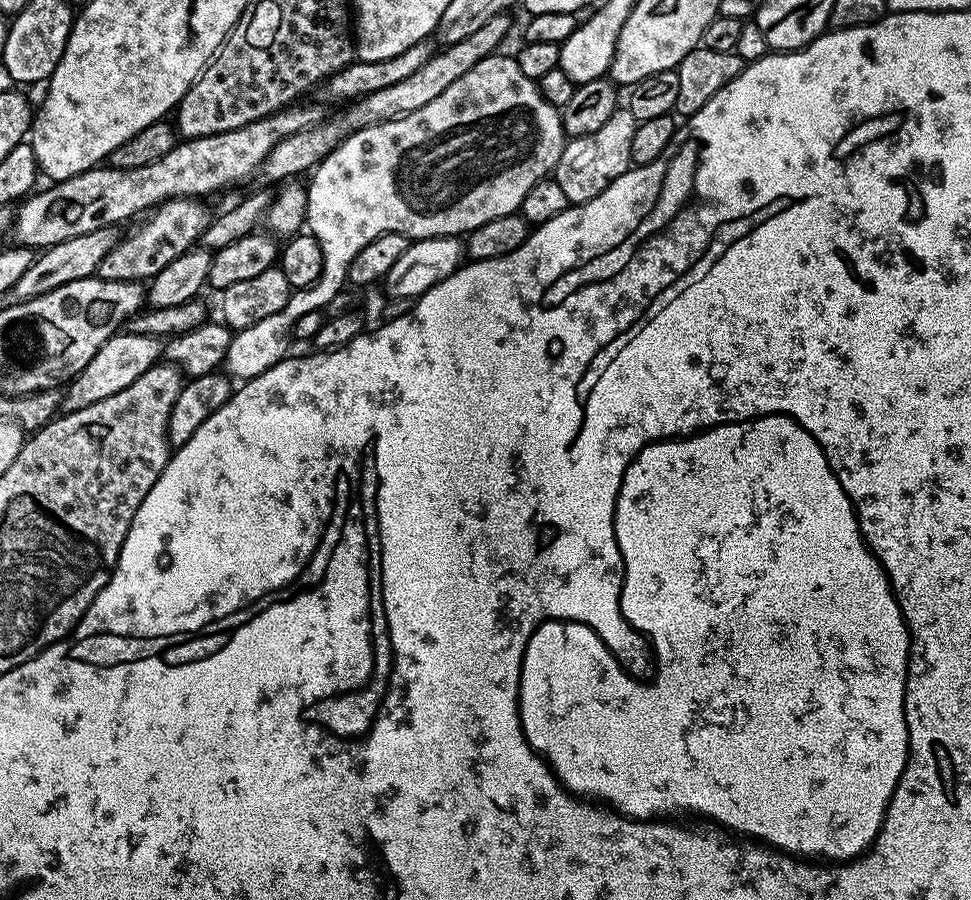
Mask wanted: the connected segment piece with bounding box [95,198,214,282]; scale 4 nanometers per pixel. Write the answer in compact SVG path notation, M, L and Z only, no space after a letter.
M177 198L156 205L144 218L148 220L141 219L141 224L129 236L127 233L120 239L114 250L106 254L106 258L102 258L95 275L110 282L151 281L158 270L162 270L162 266L170 266L174 258L188 251L203 237L204 231L214 219L213 213L208 213L204 204L207 203L200 198Z

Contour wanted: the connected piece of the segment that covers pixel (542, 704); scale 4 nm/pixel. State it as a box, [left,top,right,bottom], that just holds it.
[518,456,910,862]

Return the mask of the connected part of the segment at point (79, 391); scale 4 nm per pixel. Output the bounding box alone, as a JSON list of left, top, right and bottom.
[62,331,162,412]

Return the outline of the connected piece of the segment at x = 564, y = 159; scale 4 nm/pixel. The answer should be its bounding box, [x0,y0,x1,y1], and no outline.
[554,106,637,205]

